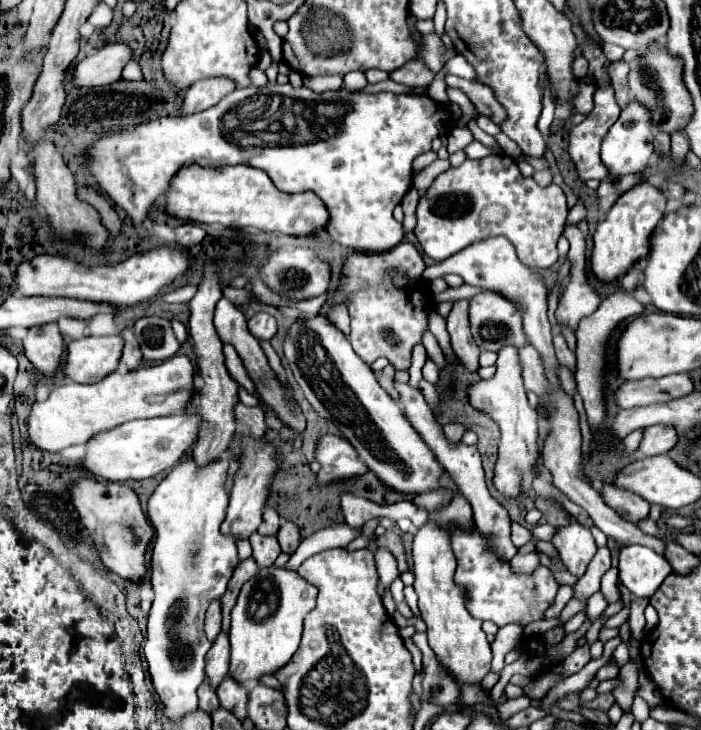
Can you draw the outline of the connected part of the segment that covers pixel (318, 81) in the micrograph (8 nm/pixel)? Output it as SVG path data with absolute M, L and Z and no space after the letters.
M306 76L304 84L314 92L326 92L332 88L342 88L342 78L344 76Z

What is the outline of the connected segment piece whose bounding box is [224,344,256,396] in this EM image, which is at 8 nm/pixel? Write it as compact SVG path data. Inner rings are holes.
M224 344L224 358L226 358L226 368L228 368L230 376L232 376L240 386L244 386L252 396L256 396L256 394L254 394L254 388L250 386L250 380L246 378L246 370L244 370L244 366L242 366L242 362L240 362L234 346Z

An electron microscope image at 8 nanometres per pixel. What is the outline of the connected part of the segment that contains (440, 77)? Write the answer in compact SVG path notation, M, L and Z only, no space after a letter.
M444 69L440 70L433 82L427 88L427 94L436 102L447 106L449 104L448 96L447 96L447 86L445 83L446 71Z

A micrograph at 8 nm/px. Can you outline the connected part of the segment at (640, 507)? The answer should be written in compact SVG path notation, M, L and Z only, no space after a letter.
M604 484L600 494L602 494L606 506L610 506L616 514L620 514L627 521L637 524L640 520L648 518L650 504L644 498L640 498L638 494L618 488L616 484Z

